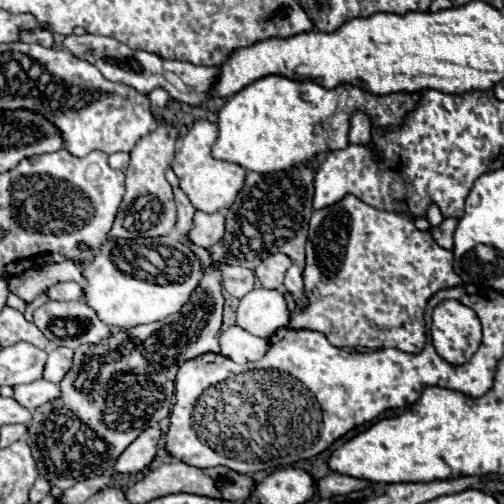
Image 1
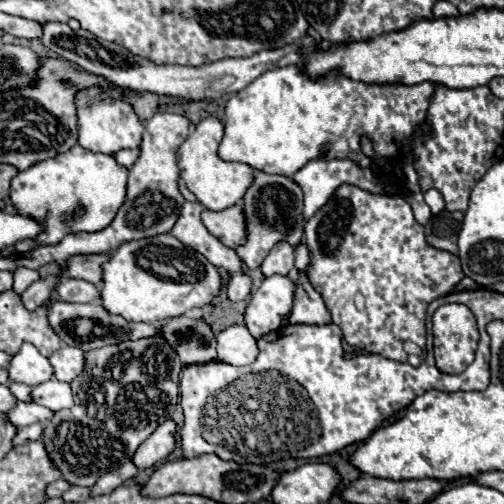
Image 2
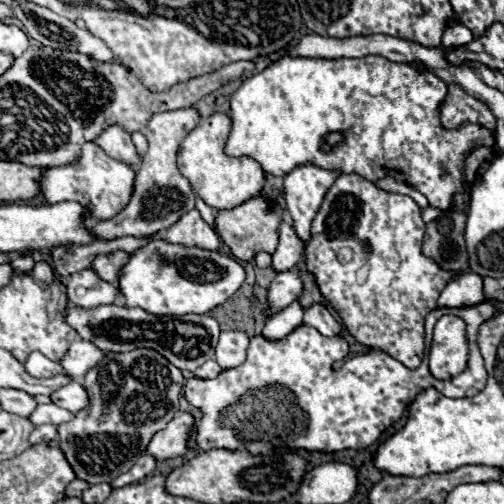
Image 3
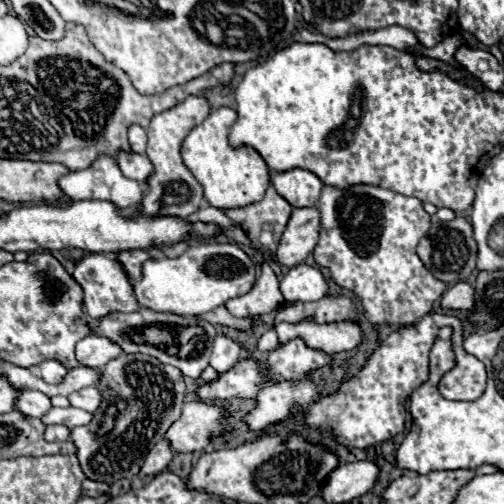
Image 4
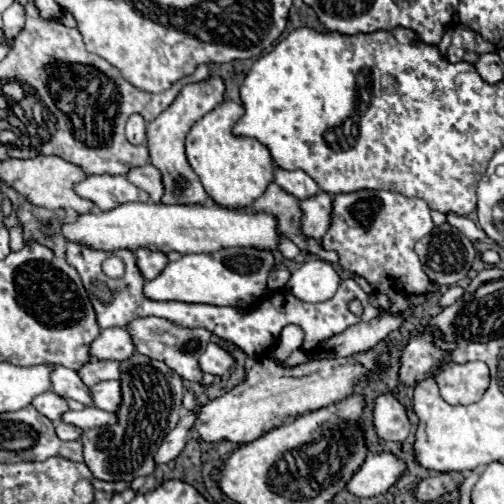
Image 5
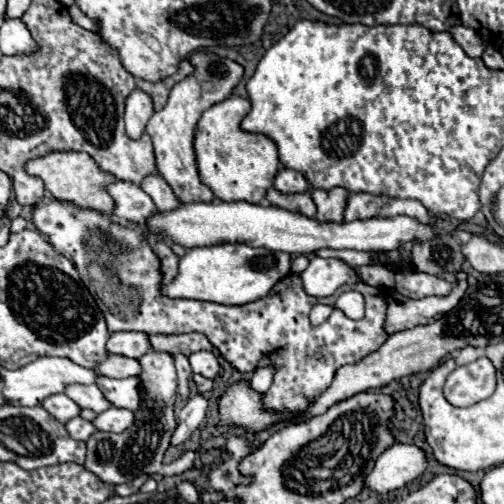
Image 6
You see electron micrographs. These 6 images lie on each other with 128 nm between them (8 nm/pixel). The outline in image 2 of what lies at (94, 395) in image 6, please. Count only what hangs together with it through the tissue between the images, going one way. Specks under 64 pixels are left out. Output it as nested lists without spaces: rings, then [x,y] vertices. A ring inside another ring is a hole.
[[[24,344],[10,360],[8,376],[12,382],[22,382],[36,386],[40,382],[52,380],[52,366],[46,356],[42,356],[32,344]]]

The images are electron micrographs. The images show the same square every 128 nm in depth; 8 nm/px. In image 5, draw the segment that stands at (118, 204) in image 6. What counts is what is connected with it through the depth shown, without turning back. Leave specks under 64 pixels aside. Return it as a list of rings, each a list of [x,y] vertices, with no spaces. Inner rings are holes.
[[[90,174],[82,182],[74,184],[74,192],[90,202],[94,202],[100,210],[114,208],[124,202],[146,202],[150,196],[128,182],[126,176],[110,176],[110,174]]]

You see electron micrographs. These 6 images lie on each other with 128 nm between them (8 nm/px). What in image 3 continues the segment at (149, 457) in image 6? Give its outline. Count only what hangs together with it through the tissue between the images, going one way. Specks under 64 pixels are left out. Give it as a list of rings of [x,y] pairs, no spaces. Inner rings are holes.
[[[136,348],[130,352],[106,352],[104,358],[88,370],[82,386],[88,392],[90,402],[84,410],[76,412],[70,422],[58,426],[58,448],[64,452],[76,478],[88,484],[102,484],[128,472],[128,468],[132,468],[132,464],[146,452],[152,436],[176,416],[184,376],[182,372],[176,372],[176,366],[172,366],[160,352],[152,348]]]

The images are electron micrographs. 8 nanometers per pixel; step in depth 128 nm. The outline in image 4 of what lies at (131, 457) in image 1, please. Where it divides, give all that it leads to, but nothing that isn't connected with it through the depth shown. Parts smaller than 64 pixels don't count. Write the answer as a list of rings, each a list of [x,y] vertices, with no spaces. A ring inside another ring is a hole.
[[[186,402],[182,416],[168,428],[164,438],[174,452],[198,452],[208,446],[214,434],[222,432],[222,410],[204,402]]]

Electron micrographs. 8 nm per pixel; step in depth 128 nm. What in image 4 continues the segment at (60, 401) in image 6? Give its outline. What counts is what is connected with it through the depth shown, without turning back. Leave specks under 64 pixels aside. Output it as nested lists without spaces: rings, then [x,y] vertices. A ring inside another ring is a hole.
[[[26,390],[26,392],[18,394],[14,408],[24,416],[40,418],[44,412],[48,412],[50,406],[52,404],[50,404],[48,396],[44,396],[42,392],[36,392],[36,390]]]

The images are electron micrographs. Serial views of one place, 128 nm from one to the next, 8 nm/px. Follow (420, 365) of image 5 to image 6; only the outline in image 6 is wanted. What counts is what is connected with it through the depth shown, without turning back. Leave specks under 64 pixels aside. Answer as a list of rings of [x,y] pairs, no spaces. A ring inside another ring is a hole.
[[[478,358],[456,368],[444,384],[444,396],[452,406],[472,406],[488,398],[496,388],[496,370],[488,358]]]

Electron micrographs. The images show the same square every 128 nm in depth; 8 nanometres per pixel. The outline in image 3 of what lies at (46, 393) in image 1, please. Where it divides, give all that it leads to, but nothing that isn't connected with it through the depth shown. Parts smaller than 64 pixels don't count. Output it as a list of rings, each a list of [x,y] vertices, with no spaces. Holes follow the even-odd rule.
[[[70,380],[66,386],[54,390],[50,394],[50,398],[52,398],[54,404],[58,404],[60,408],[70,410],[72,414],[78,412],[80,408],[84,408],[88,404],[88,396],[86,396],[84,388],[76,380]]]

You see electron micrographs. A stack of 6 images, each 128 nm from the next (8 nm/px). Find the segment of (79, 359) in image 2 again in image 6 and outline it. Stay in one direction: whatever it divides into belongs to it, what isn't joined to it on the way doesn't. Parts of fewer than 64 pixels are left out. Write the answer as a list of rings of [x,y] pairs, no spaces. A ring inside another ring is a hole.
[[[112,332],[106,342],[106,350],[110,354],[140,358],[152,348],[148,348],[148,336],[144,332]]]

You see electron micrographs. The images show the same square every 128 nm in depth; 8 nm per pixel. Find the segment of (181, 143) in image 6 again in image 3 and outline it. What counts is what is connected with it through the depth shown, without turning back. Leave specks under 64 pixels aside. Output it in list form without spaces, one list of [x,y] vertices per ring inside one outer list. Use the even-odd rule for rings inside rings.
[[[182,108],[174,112],[160,112],[154,114],[144,130],[144,136],[148,138],[148,152],[142,158],[142,166],[136,172],[134,178],[134,192],[128,202],[128,206],[116,214],[114,218],[100,222],[100,220],[86,220],[84,226],[86,230],[96,238],[96,240],[116,240],[124,236],[152,236],[160,230],[168,230],[180,216],[188,210],[194,208],[194,190],[190,188],[190,182],[180,174],[176,166],[176,152],[180,142],[188,136],[188,132],[198,124],[200,116],[194,108]]]

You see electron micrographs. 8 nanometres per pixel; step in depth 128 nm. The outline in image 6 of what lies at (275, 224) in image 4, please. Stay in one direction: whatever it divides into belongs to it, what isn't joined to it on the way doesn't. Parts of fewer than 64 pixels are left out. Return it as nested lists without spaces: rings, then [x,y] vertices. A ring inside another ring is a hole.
[[[270,188],[266,198],[272,206],[278,206],[278,208],[284,208],[284,210],[308,216],[308,218],[314,218],[314,214],[316,214],[316,206],[314,206],[308,192],[304,192],[304,194],[282,194],[276,188]],[[358,266],[354,272],[358,280],[362,280],[372,288],[386,288],[386,290],[394,288],[394,272],[386,266]]]

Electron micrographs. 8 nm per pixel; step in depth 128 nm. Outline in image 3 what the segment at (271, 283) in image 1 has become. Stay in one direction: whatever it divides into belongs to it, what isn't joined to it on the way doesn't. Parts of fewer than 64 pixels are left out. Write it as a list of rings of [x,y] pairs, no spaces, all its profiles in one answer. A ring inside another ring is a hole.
[[[282,222],[278,228],[278,248],[272,254],[272,270],[284,272],[296,268],[304,260],[304,244],[292,230],[288,222]]]

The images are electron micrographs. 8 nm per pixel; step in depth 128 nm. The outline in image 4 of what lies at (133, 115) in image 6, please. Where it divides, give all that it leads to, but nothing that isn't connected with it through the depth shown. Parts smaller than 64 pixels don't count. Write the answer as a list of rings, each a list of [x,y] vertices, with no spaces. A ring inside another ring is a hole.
[[[132,126],[132,128],[128,130],[128,140],[130,140],[132,152],[138,152],[138,154],[144,154],[144,152],[146,152],[146,142],[148,142],[148,138],[146,138],[144,128]]]

